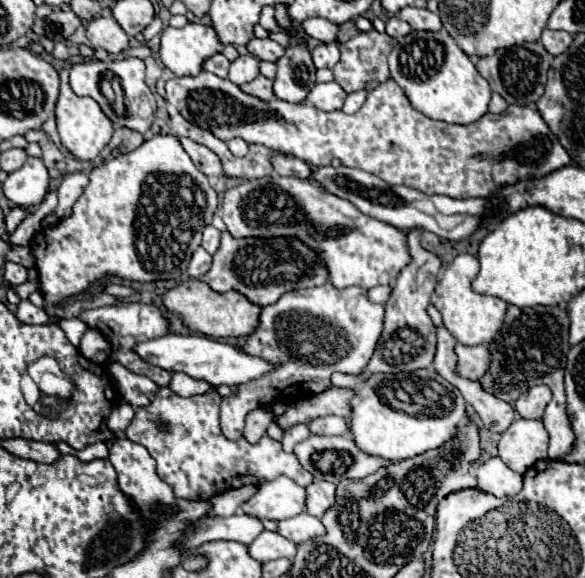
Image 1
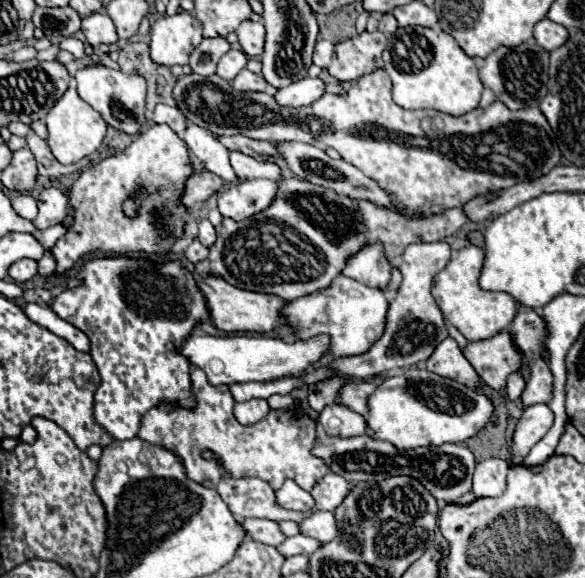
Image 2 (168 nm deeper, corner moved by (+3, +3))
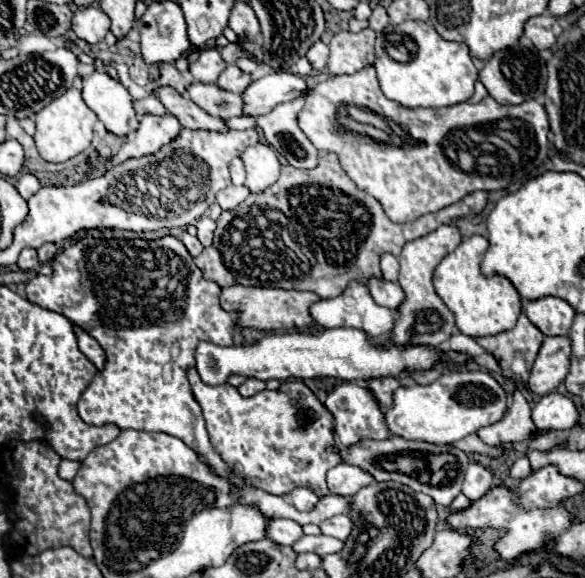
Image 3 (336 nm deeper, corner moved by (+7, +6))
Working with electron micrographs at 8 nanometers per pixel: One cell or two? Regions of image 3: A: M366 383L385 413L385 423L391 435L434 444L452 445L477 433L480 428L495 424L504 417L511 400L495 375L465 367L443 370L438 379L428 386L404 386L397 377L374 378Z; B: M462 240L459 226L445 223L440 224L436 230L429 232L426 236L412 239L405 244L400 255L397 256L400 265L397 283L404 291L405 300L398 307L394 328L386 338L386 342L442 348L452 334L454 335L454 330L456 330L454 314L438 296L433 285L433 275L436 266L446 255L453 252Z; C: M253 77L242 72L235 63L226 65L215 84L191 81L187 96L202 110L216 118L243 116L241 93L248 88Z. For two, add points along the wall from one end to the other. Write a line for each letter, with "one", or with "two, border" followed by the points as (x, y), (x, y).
A: two, border (403, 385), (392, 393), (392, 404), (384, 412)
B: one
C: two, border (215, 84), (223, 89), (240, 94)

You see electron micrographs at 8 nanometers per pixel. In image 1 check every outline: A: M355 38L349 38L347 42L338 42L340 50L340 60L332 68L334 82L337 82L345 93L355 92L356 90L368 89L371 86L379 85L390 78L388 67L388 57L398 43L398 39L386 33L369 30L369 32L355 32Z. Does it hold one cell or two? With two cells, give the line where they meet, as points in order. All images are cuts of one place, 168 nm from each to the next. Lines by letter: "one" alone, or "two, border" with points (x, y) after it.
A: one

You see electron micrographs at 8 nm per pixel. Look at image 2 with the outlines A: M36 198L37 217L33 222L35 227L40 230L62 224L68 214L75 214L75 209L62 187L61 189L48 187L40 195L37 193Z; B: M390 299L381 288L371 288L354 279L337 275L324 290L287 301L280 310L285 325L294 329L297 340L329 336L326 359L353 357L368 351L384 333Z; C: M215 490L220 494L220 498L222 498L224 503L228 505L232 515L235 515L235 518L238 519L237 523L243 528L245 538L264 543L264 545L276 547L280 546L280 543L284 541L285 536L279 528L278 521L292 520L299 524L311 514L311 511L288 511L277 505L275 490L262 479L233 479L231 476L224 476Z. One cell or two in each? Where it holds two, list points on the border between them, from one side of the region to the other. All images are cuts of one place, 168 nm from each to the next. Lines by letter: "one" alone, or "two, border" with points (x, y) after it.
A: one
B: one
C: two, border (238, 519), (240, 517), (263, 517), (277, 522)

